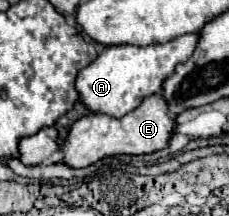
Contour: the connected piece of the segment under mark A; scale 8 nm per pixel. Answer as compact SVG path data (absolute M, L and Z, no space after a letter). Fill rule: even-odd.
M181 35L167 43L137 47L137 45L111 45L105 47L99 57L79 71L75 79L75 89L79 101L91 113L105 113L109 117L123 117L133 111L145 97L159 93L161 83L175 71L179 63L185 63L197 43L197 35Z

